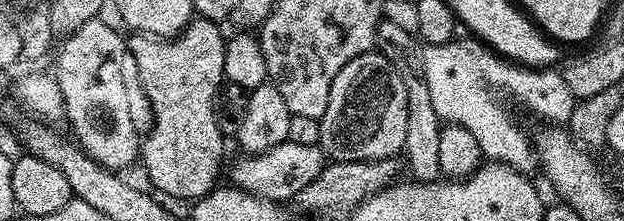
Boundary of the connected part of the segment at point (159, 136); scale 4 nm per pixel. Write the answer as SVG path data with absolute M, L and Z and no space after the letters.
M197 17L190 21L185 30L176 37L154 37L148 33L137 33L127 41L127 53L137 64L137 77L141 80L141 89L153 108L153 130L144 134L139 154L140 164L145 164L145 173L152 188L158 194L166 193L169 197L182 197L186 203L198 197L205 197L218 184L217 176L222 176L221 160L225 157L227 138L219 131L219 123L215 123L213 99L223 84L225 68L226 34L221 34L222 26L216 21L208 21L206 17Z

